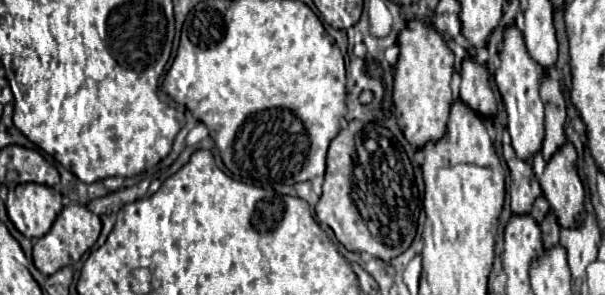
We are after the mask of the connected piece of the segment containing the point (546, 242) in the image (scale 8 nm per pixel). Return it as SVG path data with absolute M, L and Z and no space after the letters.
M551 212L541 222L541 232L543 232L543 246L545 246L545 250L549 250L549 248L559 244L559 226L557 226L557 220L555 220L555 216Z

